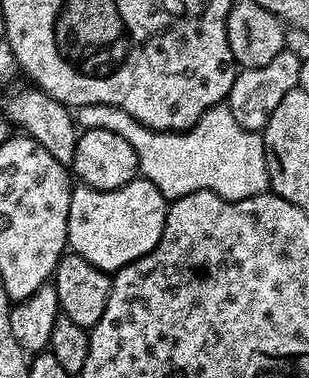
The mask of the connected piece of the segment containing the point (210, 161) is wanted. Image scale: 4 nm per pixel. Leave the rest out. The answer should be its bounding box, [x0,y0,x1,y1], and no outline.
[74,104,269,202]

